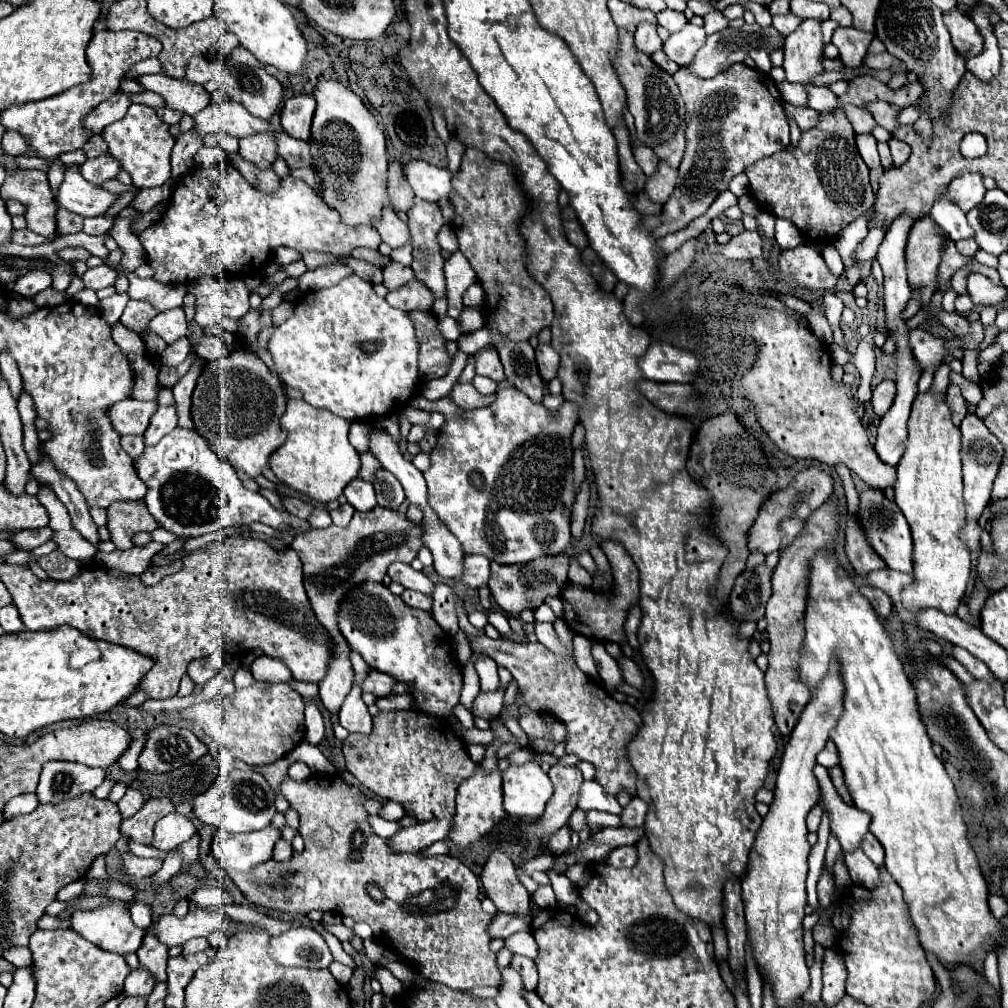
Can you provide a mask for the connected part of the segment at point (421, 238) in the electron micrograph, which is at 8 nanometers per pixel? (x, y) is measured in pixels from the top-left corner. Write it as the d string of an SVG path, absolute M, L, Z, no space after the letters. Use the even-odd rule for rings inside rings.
M415 198L407 212L409 228L413 236L413 272L417 280L427 284L435 298L445 294L445 258L437 242L437 234L443 226L443 216L437 204Z

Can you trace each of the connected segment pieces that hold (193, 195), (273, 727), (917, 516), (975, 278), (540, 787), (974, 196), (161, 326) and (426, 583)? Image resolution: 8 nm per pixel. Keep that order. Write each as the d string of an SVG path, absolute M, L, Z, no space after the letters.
M229 162L215 164L211 168L195 168L187 176L183 176L171 196L169 210L163 214L159 224L151 224L147 230L143 230L139 234L139 240L147 252L147 264L155 272L153 280L159 282L193 282L209 274L253 274L267 264L271 252L279 246L295 248L299 252L317 250L329 254L349 254L357 246L377 250L381 244L379 232L371 226L347 228L341 222L339 214L327 208L319 194L313 192L313 188L309 188L303 180L287 174L273 194L265 194L249 184L243 174Z
M255 680L247 688L237 688L229 702L237 710L237 722L227 748L235 758L251 766L273 764L305 738L303 700L291 684Z
M925 392L917 394L911 416L909 416L909 436L905 452L897 466L895 482L895 502L899 504L903 516L907 518L913 534L913 584L903 588L901 600L903 608L909 612L919 612L925 608L937 608L945 614L957 614L959 602L967 592L971 560L969 550L959 540L959 530L965 522L965 504L963 504L963 478L961 478L961 434L959 428L951 422L951 412L945 404L943 394Z
M973 272L967 278L967 294L977 306L1001 306L1007 298L1007 290L995 286L987 276Z
M537 762L511 764L503 772L503 808L509 816L541 816L551 794L553 784Z
M961 174L957 176L951 184L949 184L949 194L951 198L965 210L969 212L971 208L975 208L983 196L985 196L987 188L983 184L983 174Z
M173 308L171 312L161 312L149 322L149 330L161 336L167 344L185 336L185 312L183 308Z
M393 562L387 570L387 574L391 576L393 582L399 582L401 586L409 588L409 590L417 590L425 596L431 596L433 594L433 588L435 588L435 582L431 578L427 578L423 572L417 572L413 570L409 564L403 564L403 562Z

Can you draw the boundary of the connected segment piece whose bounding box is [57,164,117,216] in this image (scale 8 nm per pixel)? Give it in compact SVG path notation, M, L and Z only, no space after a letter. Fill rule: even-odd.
M69 164L65 180L57 190L57 206L79 216L99 216L115 202L115 194L87 182L81 176L79 164Z

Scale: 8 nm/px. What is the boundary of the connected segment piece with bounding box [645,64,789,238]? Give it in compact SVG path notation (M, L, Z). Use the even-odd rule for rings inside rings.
M733 64L719 76L707 80L699 80L699 76L681 68L673 74L673 80L687 106L687 148L679 166L677 188L663 206L667 222L651 224L651 218L645 220L647 228L659 238L673 234L691 220L703 216L713 200L727 190L729 180L735 174L743 172L755 160L789 146L789 124L781 108L781 94L769 74L745 64Z

